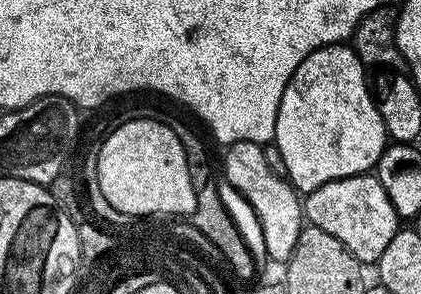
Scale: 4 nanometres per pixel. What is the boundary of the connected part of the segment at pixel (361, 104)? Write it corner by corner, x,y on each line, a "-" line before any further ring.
330,45
315,49
302,61
299,69
295,69
287,89
283,89
283,97
277,102
273,137
279,153
283,153
287,178
301,193
319,189
319,185
327,185
327,181
364,175
376,168
379,157
385,152
387,136
383,117
379,117
379,109
373,100
367,68
352,46

